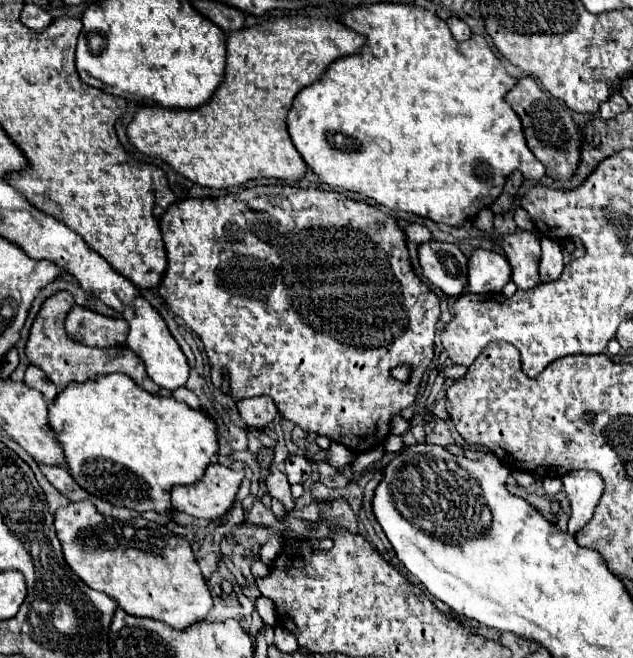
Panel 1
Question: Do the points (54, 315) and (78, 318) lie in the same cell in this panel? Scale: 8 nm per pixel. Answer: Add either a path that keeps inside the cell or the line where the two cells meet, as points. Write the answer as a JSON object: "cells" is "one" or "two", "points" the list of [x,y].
{"cells":"two","points":[[75,305],[68,312],[64,322],[64,328],[71,339],[84,344],[84,346],[94,348],[125,345]]}

